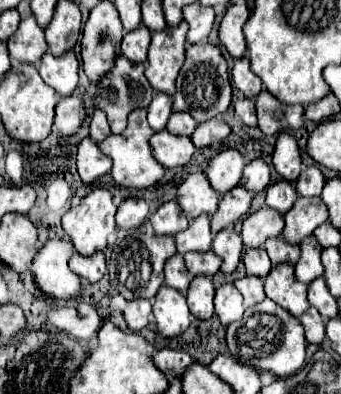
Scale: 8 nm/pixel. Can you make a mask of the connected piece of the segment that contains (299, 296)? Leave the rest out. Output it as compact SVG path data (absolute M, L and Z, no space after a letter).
M277 264L271 268L265 278L265 294L295 318L299 318L309 308L307 286L295 278L291 264Z

